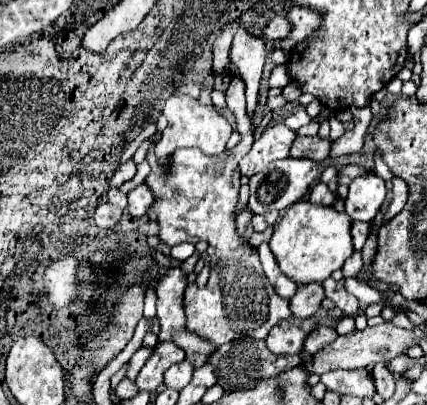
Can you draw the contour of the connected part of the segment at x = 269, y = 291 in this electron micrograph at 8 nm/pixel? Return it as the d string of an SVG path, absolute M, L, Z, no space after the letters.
M234 78L230 82L226 102L236 116L236 130L242 134L242 140L236 148L224 150L216 156L206 156L198 148L182 148L170 156L166 168L158 164L158 158L154 154L156 144L152 144L146 154L146 160L152 168L146 178L146 186L156 198L150 210L160 224L158 236L168 246L176 246L180 242L196 244L200 240L206 240L208 244L216 246L216 258L212 260L206 288L188 284L184 294L186 328L200 338L212 342L216 348L246 336L266 338L276 324L292 316L288 300L280 298L264 276L258 254L248 244L242 244L240 238L234 234L236 222L232 212L236 208L240 190L238 160L250 150L250 144L254 142L250 132L250 120L246 116L244 82L240 78Z

